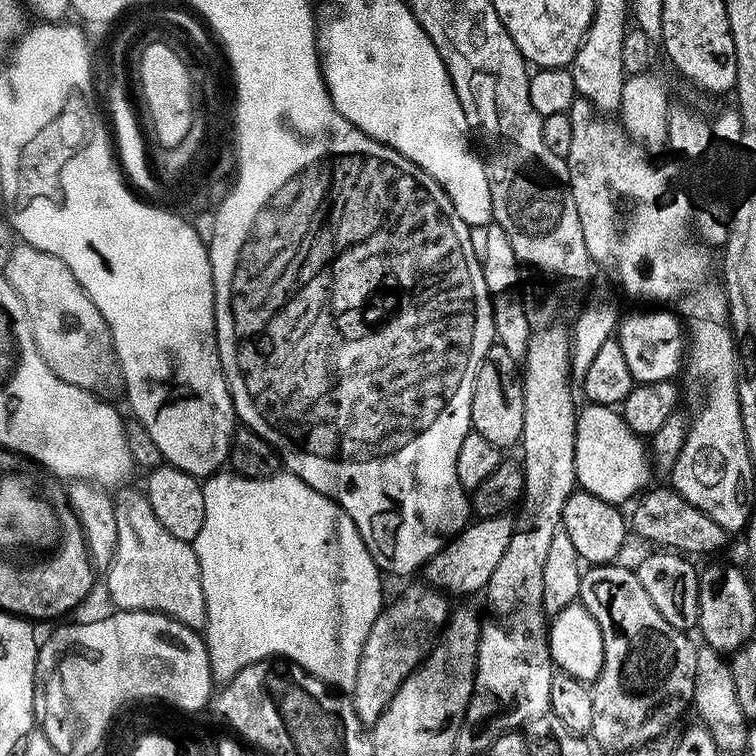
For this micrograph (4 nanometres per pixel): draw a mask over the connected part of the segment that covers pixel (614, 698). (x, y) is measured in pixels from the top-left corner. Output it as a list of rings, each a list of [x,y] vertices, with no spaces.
[[[620,562],[589,567],[580,578],[579,603],[594,614],[594,622],[598,622],[598,630],[602,630],[604,643],[604,665],[591,687],[594,698],[591,739],[598,748],[624,754],[663,737],[692,701],[697,661],[695,641],[693,643],[683,629],[672,626],[662,614],[658,614],[658,606],[650,602],[650,594],[646,594],[642,582],[638,582],[635,571],[631,567],[623,568]]]

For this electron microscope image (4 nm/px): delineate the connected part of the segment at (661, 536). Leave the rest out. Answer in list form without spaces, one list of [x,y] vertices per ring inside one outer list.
[[[671,486],[651,488],[635,501],[636,509],[633,510],[632,516],[630,514],[630,528],[633,533],[636,531],[642,539],[656,544],[652,546],[675,550],[692,558],[704,556],[707,552],[716,552],[727,546],[730,533],[722,530],[722,526],[718,526],[718,522],[714,522],[710,514],[702,514],[698,506],[690,506],[690,502],[686,502],[686,498],[682,498],[682,494],[678,494]]]

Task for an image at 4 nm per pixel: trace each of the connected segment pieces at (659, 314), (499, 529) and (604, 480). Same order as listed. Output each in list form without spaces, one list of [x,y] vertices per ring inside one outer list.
[[[644,311],[648,312],[621,315],[614,339],[622,346],[622,354],[626,357],[626,363],[630,365],[630,374],[637,385],[672,380],[681,373],[682,365],[686,360],[685,325],[675,311]]]
[[[508,514],[481,517],[469,523],[463,531],[457,533],[452,540],[445,544],[442,551],[428,560],[424,567],[424,575],[426,574],[426,577],[424,577],[425,581],[433,587],[451,595],[472,594],[478,591],[481,593],[487,587],[490,576],[502,560],[502,556],[506,552],[506,547],[510,544],[510,535],[513,534],[514,524],[515,519]]]
[[[589,403],[587,407],[581,407],[576,417],[574,466],[577,485],[608,503],[623,505],[623,500],[631,501],[649,483],[649,449],[645,441],[632,432],[615,407],[594,403]]]

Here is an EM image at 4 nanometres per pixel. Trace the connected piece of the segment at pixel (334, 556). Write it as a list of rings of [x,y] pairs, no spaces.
[[[221,470],[205,479],[204,505],[206,518],[202,518],[202,530],[198,530],[198,538],[194,547],[198,558],[198,567],[201,570],[202,594],[205,595],[205,622],[202,629],[204,643],[208,645],[210,658],[210,674],[217,685],[228,684],[238,670],[250,666],[259,660],[269,658],[283,658],[291,662],[297,669],[309,672],[325,684],[336,690],[350,690],[358,674],[358,662],[362,658],[362,646],[370,634],[370,626],[378,618],[381,608],[386,603],[384,584],[380,568],[374,562],[366,542],[362,542],[362,534],[358,534],[358,526],[342,510],[336,501],[314,490],[302,478],[287,470],[277,471],[275,476],[266,478],[246,478],[237,476],[231,470]]]

